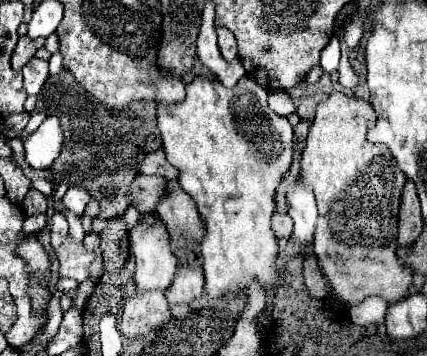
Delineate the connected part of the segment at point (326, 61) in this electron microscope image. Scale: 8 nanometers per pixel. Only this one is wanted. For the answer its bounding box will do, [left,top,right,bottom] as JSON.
[320,37,340,73]

